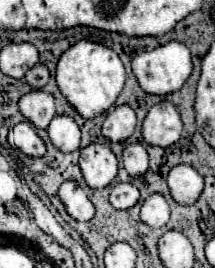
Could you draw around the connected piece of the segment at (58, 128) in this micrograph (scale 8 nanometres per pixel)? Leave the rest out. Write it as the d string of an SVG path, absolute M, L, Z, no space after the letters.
M68 114L52 118L48 126L48 136L52 144L62 152L72 152L72 150L78 150L80 146L80 126Z

